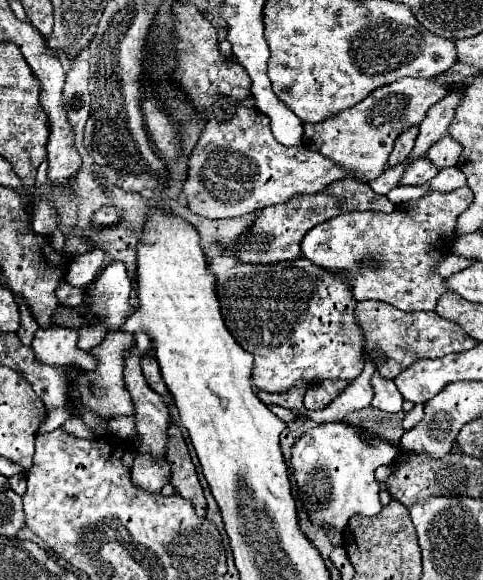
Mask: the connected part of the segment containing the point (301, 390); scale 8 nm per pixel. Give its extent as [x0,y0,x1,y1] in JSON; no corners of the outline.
[257,384,307,414]

